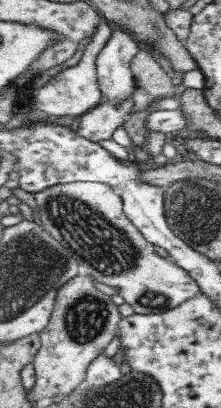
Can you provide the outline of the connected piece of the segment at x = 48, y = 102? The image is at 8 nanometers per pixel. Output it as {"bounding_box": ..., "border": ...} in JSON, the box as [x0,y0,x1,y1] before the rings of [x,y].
{"bounding_box":[28,21,112,122],"border":[[[106,21],[100,22],[99,29],[95,29],[95,37],[91,37],[91,41],[85,44],[85,50],[81,53],[77,65],[65,69],[43,83],[29,85],[28,95],[32,97],[30,107],[44,111],[51,118],[66,122],[69,122],[70,115],[84,115],[91,108],[97,107],[101,93],[99,93],[96,61],[98,53],[110,41],[112,33],[111,24]]]}

